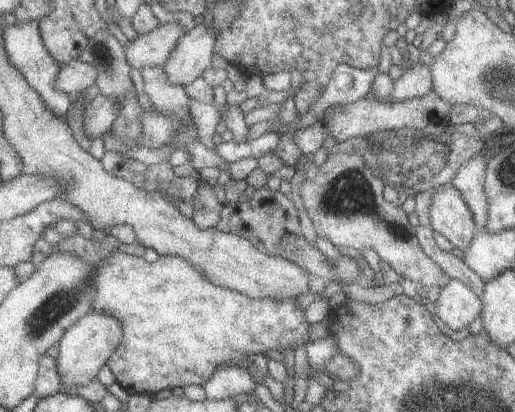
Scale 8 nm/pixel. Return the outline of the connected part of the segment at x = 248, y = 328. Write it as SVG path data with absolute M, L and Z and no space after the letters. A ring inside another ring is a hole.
M110 251L105 257L101 257L98 260L98 266L96 272L92 275L92 287L94 288L94 296L91 300L90 309L93 312L105 312L110 314L115 319L120 321L122 325L122 342L117 346L117 349L110 355L110 358L106 361L109 369L113 372L116 382L121 385L128 393L133 394L150 394L154 395L161 389L173 389L174 387L185 387L188 385L203 385L215 372L215 367L221 364L231 366L239 366L249 370L250 355L261 354L265 357L266 351L269 349L277 349L281 353L287 348L291 348L292 351L299 346L304 345L309 341L308 331L310 323L304 316L304 309L299 308L299 301L295 298L283 298L282 300L276 300L273 298L261 298L251 299L242 293L222 288L213 285L205 276L201 270L198 270L196 266L191 265L190 261L183 259L179 256L159 256L159 259L155 262L147 262L143 256L134 256L131 254L125 254L121 251Z

